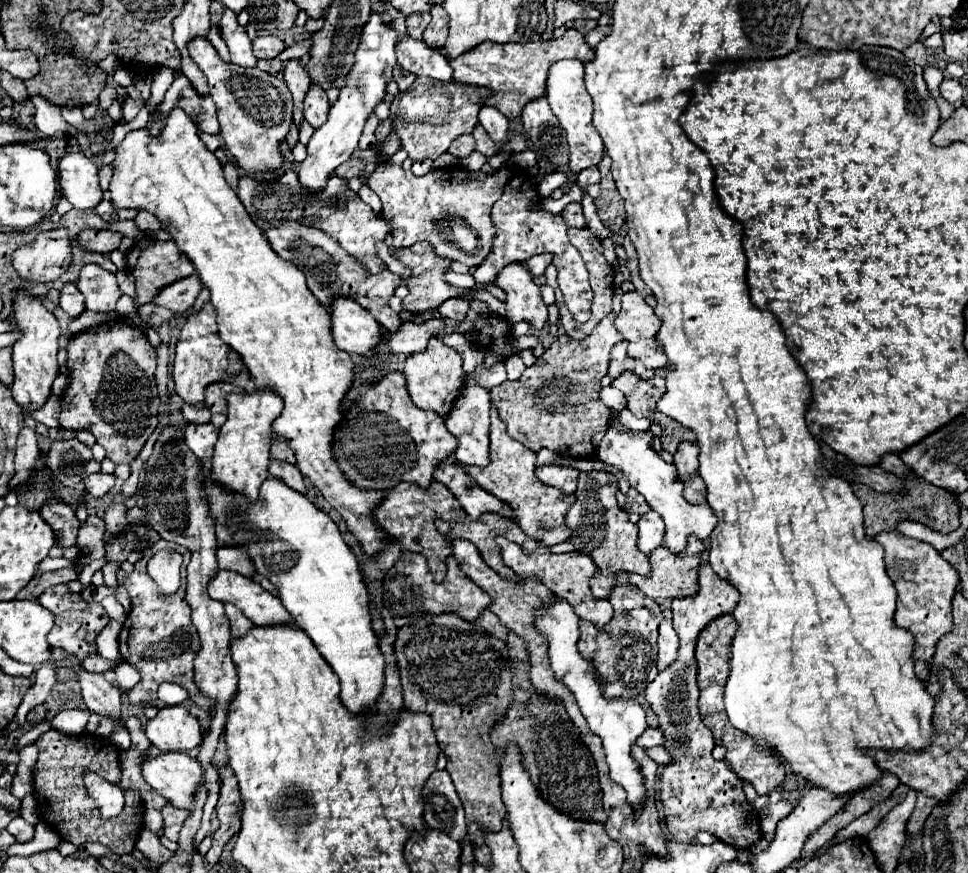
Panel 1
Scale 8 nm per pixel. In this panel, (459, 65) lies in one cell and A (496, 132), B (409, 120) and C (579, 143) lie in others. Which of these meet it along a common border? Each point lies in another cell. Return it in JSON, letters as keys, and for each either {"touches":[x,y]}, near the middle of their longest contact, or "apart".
{"A":{"touches":[497,109]},"B":{"touches":[478,85]},"C":{"touches":[553,64]}}

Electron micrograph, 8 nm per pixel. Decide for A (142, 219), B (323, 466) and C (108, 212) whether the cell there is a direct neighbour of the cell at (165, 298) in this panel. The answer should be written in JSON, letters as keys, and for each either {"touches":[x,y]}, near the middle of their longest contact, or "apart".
{"A":"apart","B":{"touches":[199,279]},"C":"apart"}

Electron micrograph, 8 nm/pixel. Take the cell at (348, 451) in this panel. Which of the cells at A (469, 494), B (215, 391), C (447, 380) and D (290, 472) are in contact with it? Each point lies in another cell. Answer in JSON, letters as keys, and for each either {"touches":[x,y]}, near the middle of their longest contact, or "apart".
{"A":{"touches":[436,467]},"B":"apart","C":{"touches":[414,403]},"D":"apart"}

